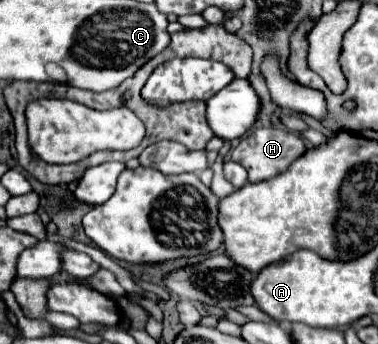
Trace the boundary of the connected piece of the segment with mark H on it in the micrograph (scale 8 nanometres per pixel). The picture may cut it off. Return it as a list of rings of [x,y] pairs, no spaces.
[[[260,127],[260,129],[254,129],[248,137],[244,137],[238,143],[238,147],[232,151],[232,159],[246,167],[250,183],[258,183],[258,181],[266,181],[270,177],[280,175],[282,171],[286,171],[290,167],[292,161],[302,157],[306,151],[308,151],[308,147],[306,147],[300,133],[274,129],[274,127],[270,127],[270,129]]]

